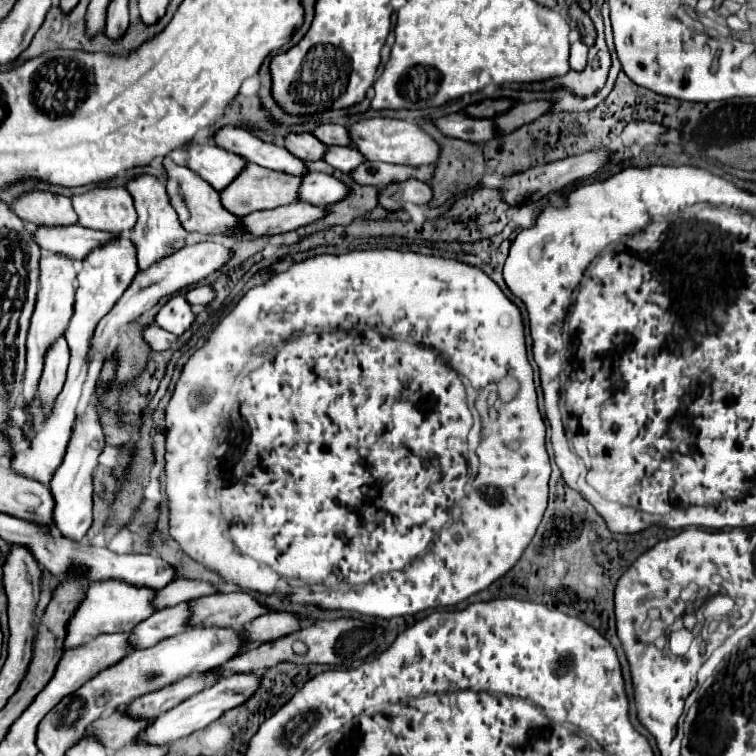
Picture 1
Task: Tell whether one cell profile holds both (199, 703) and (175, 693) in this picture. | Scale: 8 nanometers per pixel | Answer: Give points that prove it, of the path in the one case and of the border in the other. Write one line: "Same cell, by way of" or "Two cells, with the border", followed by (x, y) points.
Two cells, with the border (159, 716), (184, 703), (194, 694), (199, 694), (202, 690), (216, 685), (217, 682)

